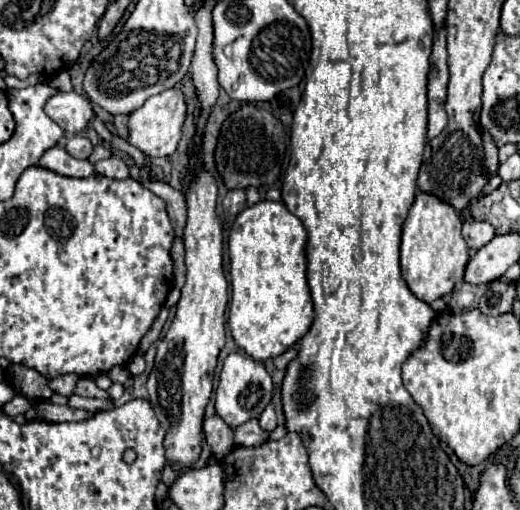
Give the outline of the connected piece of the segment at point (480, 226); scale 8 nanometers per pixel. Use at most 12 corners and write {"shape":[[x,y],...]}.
{"shape":[[465,220],[463,238],[469,248],[479,250],[495,228],[487,222]]}

